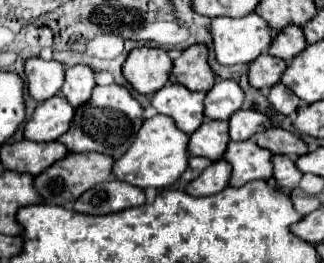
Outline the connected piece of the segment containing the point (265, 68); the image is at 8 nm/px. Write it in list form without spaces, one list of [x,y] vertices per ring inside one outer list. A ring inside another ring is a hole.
[[[262,54],[262,58],[258,58],[258,62],[250,64],[250,84],[258,90],[266,90],[272,88],[276,82],[280,82],[284,70],[286,70],[286,62],[282,58],[270,56],[270,54]]]

